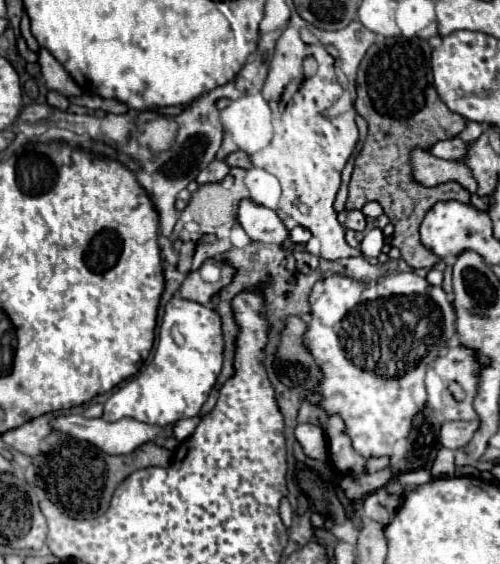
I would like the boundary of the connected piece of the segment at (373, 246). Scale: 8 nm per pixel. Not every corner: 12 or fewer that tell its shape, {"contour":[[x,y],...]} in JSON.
{"contour":[[381,229],[367,231],[361,253],[377,257],[385,245]]}

